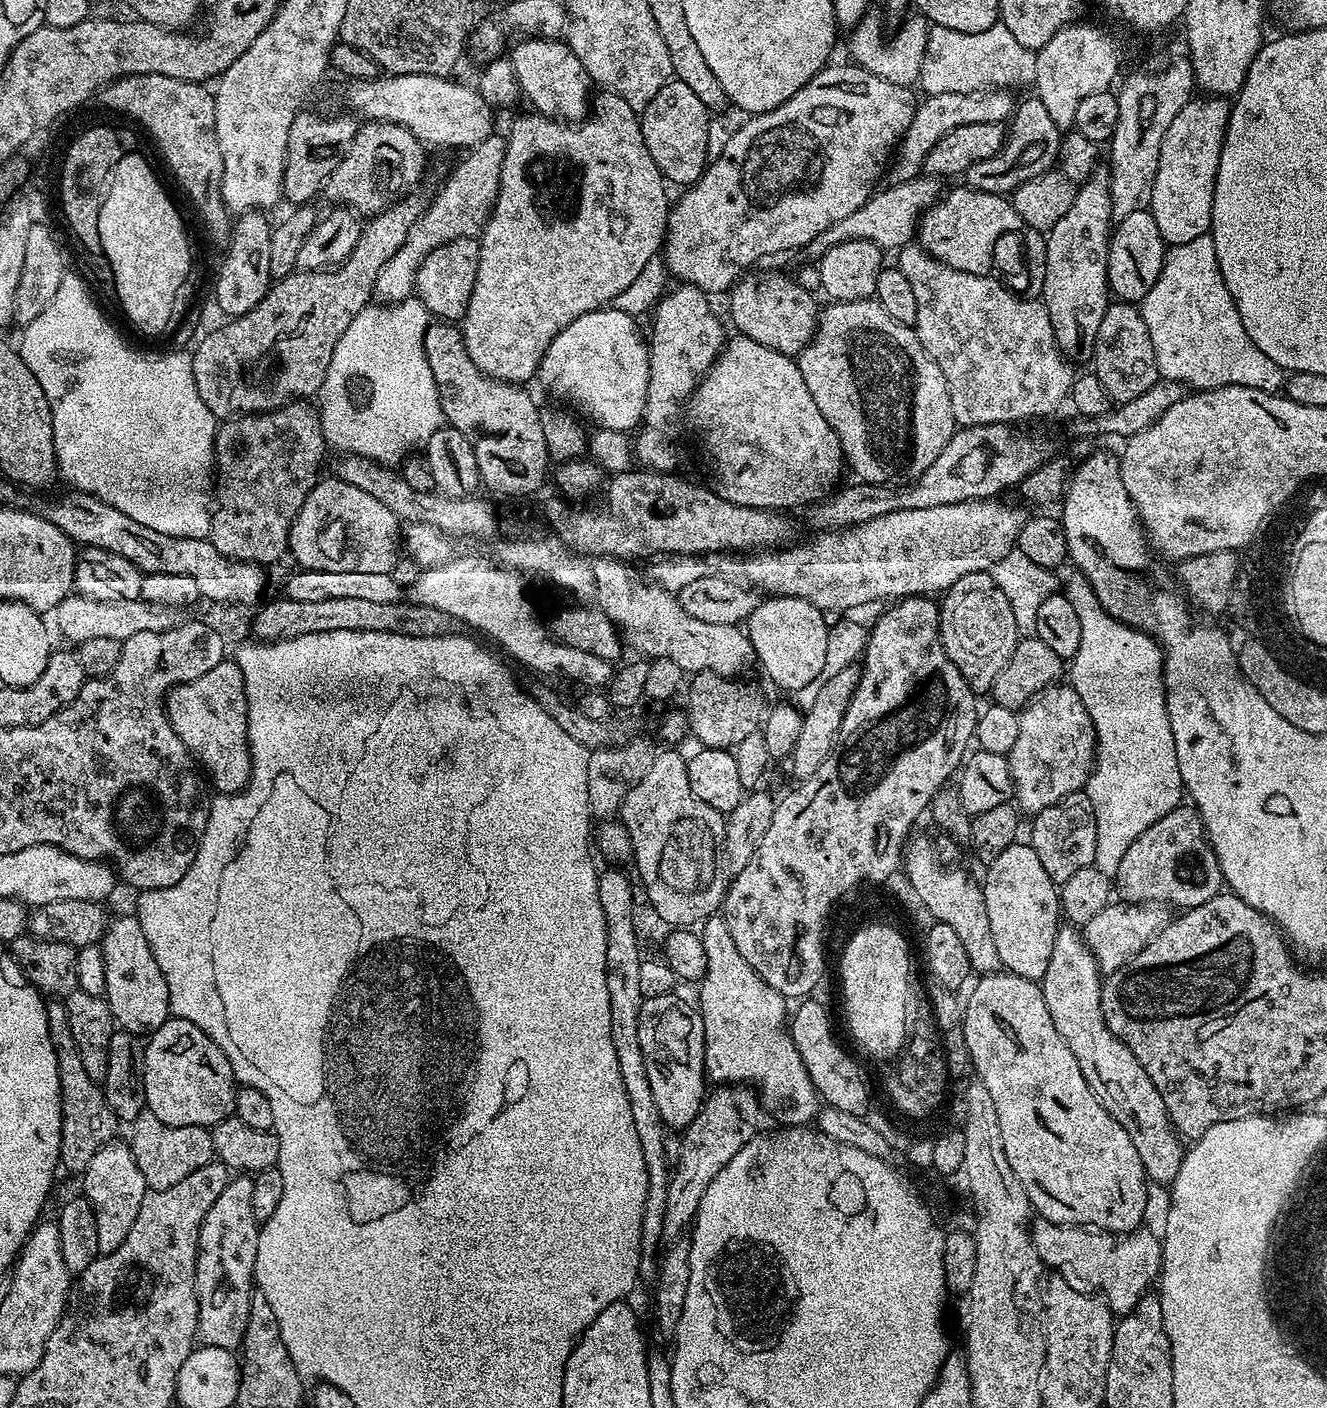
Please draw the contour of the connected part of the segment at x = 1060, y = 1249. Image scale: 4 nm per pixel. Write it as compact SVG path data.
M1037 1215L1031 1221L1030 1231L1034 1250L1038 1250L1038 1258L1061 1276L1066 1283L1074 1290L1087 1292L1089 1294L1099 1294L1104 1303L1112 1309L1113 1313L1123 1314L1132 1312L1134 1306L1143 1296L1149 1295L1148 1288L1157 1283L1161 1267L1164 1263L1164 1246L1159 1235L1147 1232L1147 1227L1141 1226L1135 1232L1126 1232L1116 1235L1110 1232L1093 1230L1087 1226L1073 1226L1070 1224L1055 1224L1044 1216Z

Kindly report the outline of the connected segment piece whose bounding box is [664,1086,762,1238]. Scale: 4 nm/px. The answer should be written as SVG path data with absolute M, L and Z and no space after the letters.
M716 1086L705 1095L694 1122L683 1129L680 1149L674 1152L674 1167L670 1172L666 1190L666 1214L664 1234L668 1238L681 1235L687 1220L695 1221L700 1211L702 1194L706 1186L718 1178L718 1170L746 1146L761 1131L762 1109L757 1093L748 1086Z

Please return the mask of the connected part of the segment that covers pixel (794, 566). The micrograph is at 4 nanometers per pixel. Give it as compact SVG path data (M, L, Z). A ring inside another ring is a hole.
M989 498L967 500L950 506L930 506L926 510L898 510L894 514L882 514L882 518L874 518L847 530L820 532L805 544L793 543L779 550L706 556L664 554L649 563L653 564L649 566L646 576L651 583L673 594L680 593L682 586L690 586L690 582L703 576L724 576L728 580L739 580L753 590L766 592L764 594L769 597L802 598L802 602L810 602L810 606L819 608L825 614L846 614L854 606L862 606L862 602L895 602L906 596L931 597L936 594L932 592L947 592L950 586L954 586L954 582L958 582L958 578L966 574L989 571L992 565L1014 551L1026 512L1020 508L1011 508L1008 504L999 504L1000 502L999 499Z

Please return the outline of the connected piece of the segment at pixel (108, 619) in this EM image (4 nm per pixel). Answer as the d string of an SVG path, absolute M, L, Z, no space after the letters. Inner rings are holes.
M79 594L67 596L59 606L54 610L56 616L56 624L60 627L60 632L68 640L73 640L73 645L80 645L86 642L86 638L114 638L123 642L126 638L134 638L134 634L146 634L146 630L154 630L161 632L162 630L170 630L181 623L182 616L175 608L167 608L166 606L158 606L150 604L145 600L123 600L122 602L102 602L101 600L91 600Z

